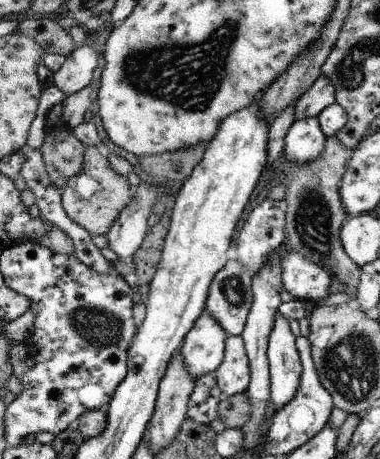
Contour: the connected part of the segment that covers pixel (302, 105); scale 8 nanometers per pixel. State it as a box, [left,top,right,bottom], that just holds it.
[294,75,335,121]

